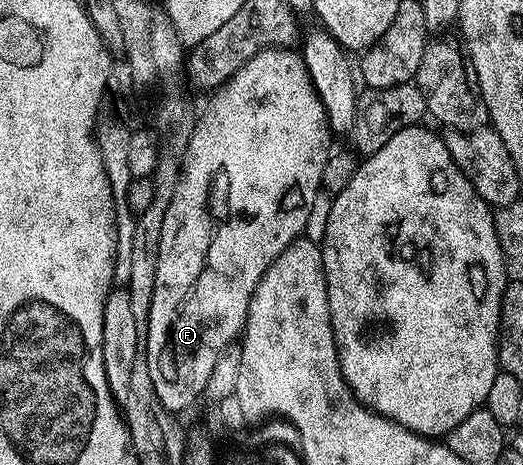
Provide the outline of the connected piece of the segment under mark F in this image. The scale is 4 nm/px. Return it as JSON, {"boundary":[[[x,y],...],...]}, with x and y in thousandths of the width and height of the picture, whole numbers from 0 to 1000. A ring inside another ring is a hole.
{"boundary":[[[535,101],[501,105],[488,123],[480,123],[480,131],[472,131],[472,140],[455,148],[426,185],[413,189],[398,213],[400,224],[394,226],[392,241],[379,252],[369,284],[358,290],[354,329],[344,348],[346,376],[338,383],[338,404],[327,424],[327,441],[312,467],[296,622],[289,630],[281,708],[273,714],[273,778],[289,806],[296,854],[323,888],[354,884],[377,856],[382,860],[390,852],[396,811],[403,806],[403,794],[411,794],[411,776],[419,776],[430,753],[447,744],[449,731],[467,714],[480,639],[503,587],[511,587],[511,578],[526,561],[526,553],[541,544],[541,535],[549,535],[568,514],[577,512],[587,484],[587,458],[595,458],[595,441],[616,409],[612,383],[618,374],[618,355],[633,331],[633,316],[629,316],[633,284],[621,260],[623,224],[616,206],[602,200],[583,133],[566,108]]]}

